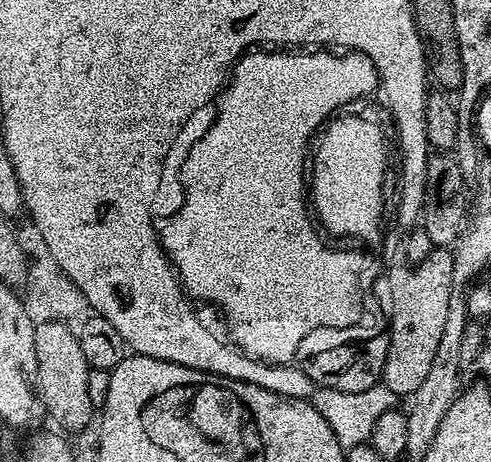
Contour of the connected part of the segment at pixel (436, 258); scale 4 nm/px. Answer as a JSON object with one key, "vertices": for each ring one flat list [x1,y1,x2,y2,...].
{"vertices":[[434,247,424,261,404,267,390,267,387,271,385,268,374,282,372,299,378,302,379,309,383,311,381,314,388,320,390,336,381,386,387,387,395,397,410,397,423,384,424,377,432,368,437,346,444,335,449,301,456,295,453,259,451,248]]}

